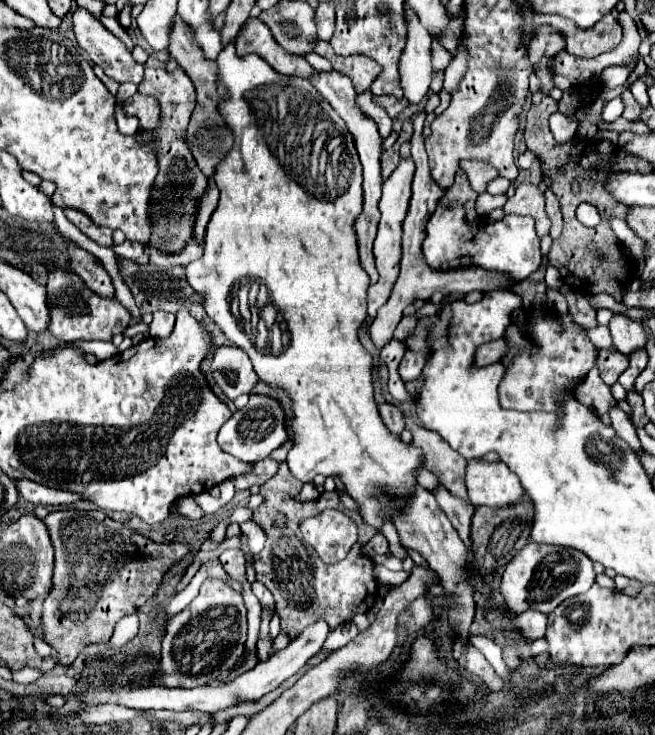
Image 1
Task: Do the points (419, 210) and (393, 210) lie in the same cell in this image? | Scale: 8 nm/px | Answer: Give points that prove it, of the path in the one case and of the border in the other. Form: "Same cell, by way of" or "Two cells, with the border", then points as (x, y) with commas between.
Two cells, with the border (392, 290), (401, 269), (402, 223), (408, 212), (411, 186), (416, 170), (414, 158), (411, 156)

